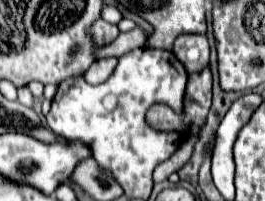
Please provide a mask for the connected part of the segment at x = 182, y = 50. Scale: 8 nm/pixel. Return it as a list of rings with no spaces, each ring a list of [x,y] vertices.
[[[179,35],[173,45],[175,57],[189,73],[201,71],[209,63],[209,43],[205,35]]]

